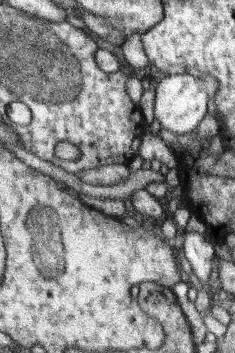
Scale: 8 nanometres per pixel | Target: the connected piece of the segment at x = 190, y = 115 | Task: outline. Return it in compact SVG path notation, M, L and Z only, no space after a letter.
M180 73L165 76L155 88L154 115L161 129L168 129L176 135L194 132L208 114L208 101L214 100L217 94L217 82L209 75L203 80L195 78L191 73Z

